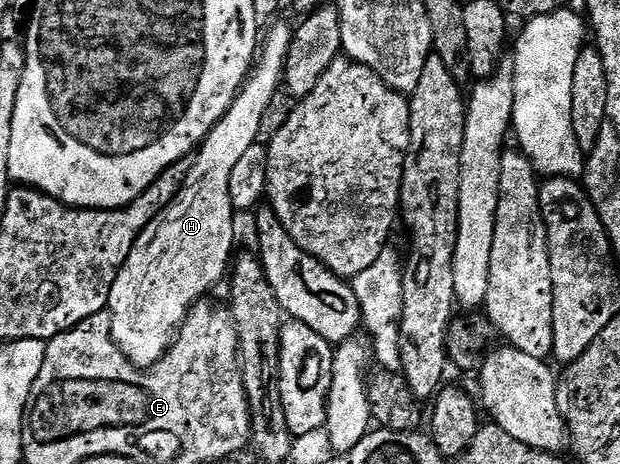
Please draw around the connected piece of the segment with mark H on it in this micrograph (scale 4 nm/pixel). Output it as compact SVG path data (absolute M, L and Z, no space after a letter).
M278 22L274 23L276 26L268 36L266 33L257 63L247 75L247 81L239 89L233 104L198 147L183 189L175 197L175 201L166 206L159 217L148 224L145 232L141 232L137 244L133 244L133 252L129 252L129 260L125 260L113 284L113 292L107 301L111 315L111 339L135 366L146 368L158 364L171 349L192 308L198 302L204 301L210 295L207 293L222 278L224 281L228 273L229 263L233 258L231 249L236 249L237 246L233 234L236 209L229 200L229 178L233 176L237 160L241 160L241 156L245 156L245 152L249 152L249 148L253 148L259 142L259 129L261 120L265 120L265 108L269 108L269 100L273 100L273 96L280 93L283 86L283 69L287 63L293 30L290 25L287 27L285 23Z

